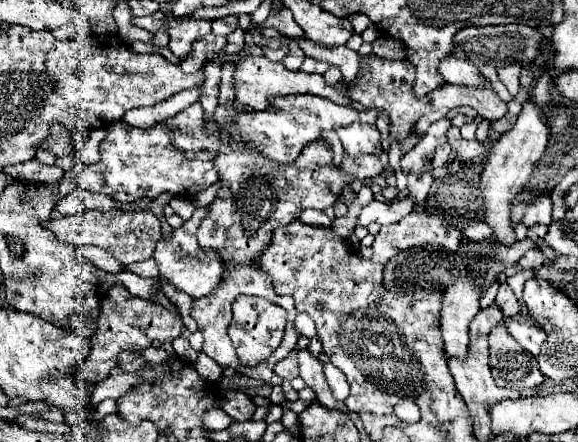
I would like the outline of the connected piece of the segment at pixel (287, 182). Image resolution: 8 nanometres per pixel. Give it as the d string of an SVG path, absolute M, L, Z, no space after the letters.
M318 138L316 144L308 144L292 164L272 164L272 160L264 160L262 156L256 156L256 152L220 152L220 156L216 158L216 168L220 172L222 188L218 190L214 202L208 206L208 214L202 218L196 238L200 248L214 250L220 254L222 262L226 264L226 272L216 292L192 302L192 318L198 322L198 330L204 336L202 350L212 360L216 360L222 368L234 366L244 374L252 374L252 378L270 380L270 376L274 374L272 368L276 366L276 362L286 358L298 342L298 332L294 328L294 318L298 312L290 310L286 336L282 344L274 350L274 354L256 368L244 368L236 364L240 360L236 356L232 340L226 334L228 324L232 320L232 308L230 308L232 302L240 294L262 296L276 302L272 278L258 264L260 254L270 246L272 232L278 226L286 226L294 222L302 214L302 202L304 202L304 210L306 208L324 210L334 204L334 196L336 200L340 198L342 188L346 184L354 180L362 182L366 178L382 174L382 164L376 154L366 154L358 158L350 158L348 154L344 154L342 162L336 166L330 144L324 138Z

